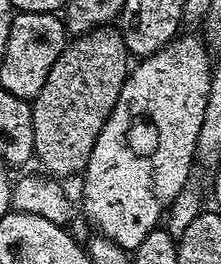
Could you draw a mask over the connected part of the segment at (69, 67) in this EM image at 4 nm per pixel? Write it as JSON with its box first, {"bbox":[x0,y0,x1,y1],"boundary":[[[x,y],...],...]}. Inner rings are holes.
{"bbox":[30,25,130,180],"boundary":[[[111,25],[73,37],[65,45],[58,60],[54,60],[54,68],[50,68],[46,84],[42,84],[42,92],[38,92],[38,96],[30,102],[36,149],[34,158],[49,170],[44,169],[49,175],[63,180],[84,171],[90,160],[90,152],[94,152],[98,132],[102,132],[102,124],[110,120],[110,112],[114,112],[114,104],[118,104],[118,92],[122,92],[122,84],[128,79],[129,69],[130,55],[124,35]]]}

